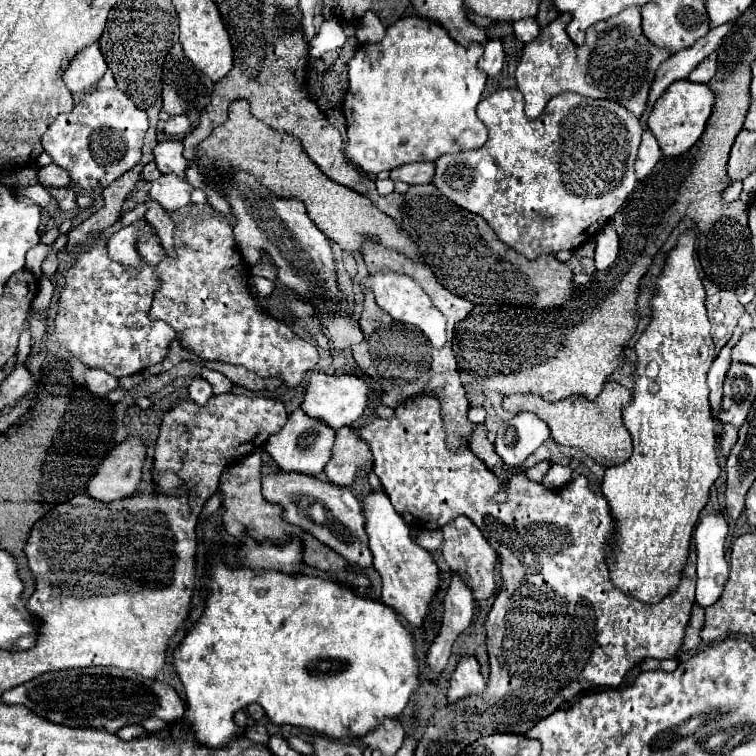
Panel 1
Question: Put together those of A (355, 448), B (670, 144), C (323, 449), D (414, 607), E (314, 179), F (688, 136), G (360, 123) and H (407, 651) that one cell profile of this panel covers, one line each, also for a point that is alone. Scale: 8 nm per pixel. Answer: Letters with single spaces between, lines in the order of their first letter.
A
B F
C
D
E
G
H

